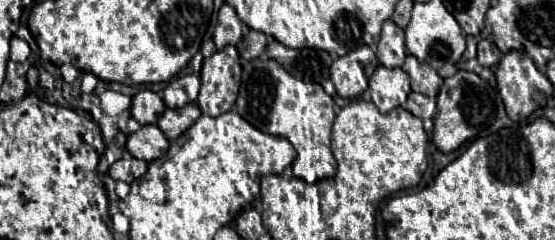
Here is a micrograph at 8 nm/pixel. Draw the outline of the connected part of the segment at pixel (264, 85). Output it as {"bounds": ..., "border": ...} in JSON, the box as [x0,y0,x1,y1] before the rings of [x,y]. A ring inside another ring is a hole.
{"bounds":[235,56,337,184],"border":[[[259,56],[253,62],[243,62],[243,78],[235,110],[257,130],[265,132],[267,128],[269,134],[287,138],[297,150],[292,172],[309,184],[329,178],[337,170],[337,162],[331,152],[331,126],[335,120],[333,106],[333,98],[323,90],[321,84],[293,78],[273,58]]]}

